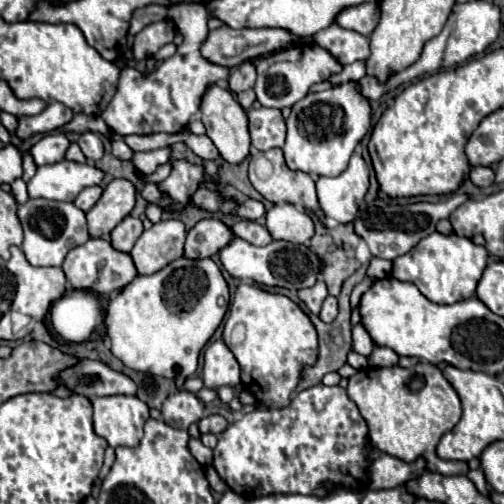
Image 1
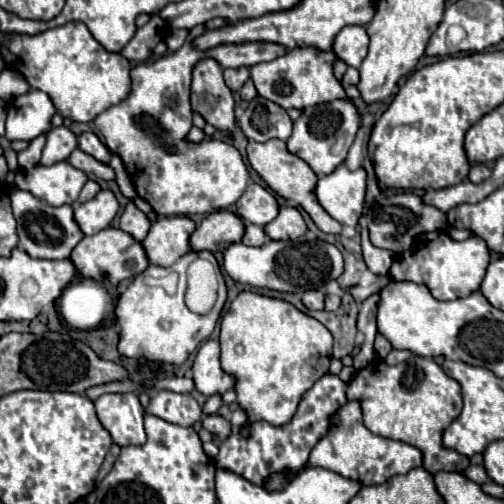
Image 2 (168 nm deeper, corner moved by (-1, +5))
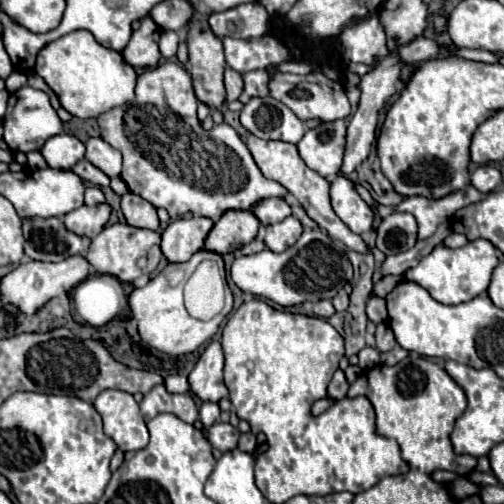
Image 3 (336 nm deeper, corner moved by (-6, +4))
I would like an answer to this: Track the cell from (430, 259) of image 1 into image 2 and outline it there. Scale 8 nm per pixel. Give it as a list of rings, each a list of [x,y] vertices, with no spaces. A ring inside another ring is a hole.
[[[435,231],[419,235],[409,251],[397,255],[389,275],[395,281],[423,283],[429,287],[435,299],[449,301],[449,299],[467,297],[469,293],[477,291],[485,277],[487,265],[489,265],[489,249],[485,241],[481,241],[481,237],[475,235],[465,241],[455,241],[445,231]]]

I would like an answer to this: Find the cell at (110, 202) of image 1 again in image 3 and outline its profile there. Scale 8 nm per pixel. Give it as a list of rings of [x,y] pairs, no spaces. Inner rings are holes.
[[[98,204],[98,206],[80,206],[78,210],[66,214],[62,222],[70,232],[94,238],[102,232],[108,218],[110,218],[110,206]]]

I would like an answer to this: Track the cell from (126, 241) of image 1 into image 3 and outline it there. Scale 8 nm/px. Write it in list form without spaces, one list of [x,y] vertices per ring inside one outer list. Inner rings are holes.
[[[126,192],[122,196],[122,212],[124,212],[124,218],[130,226],[158,230],[156,208],[150,202],[146,202],[144,198],[138,198],[136,194]]]

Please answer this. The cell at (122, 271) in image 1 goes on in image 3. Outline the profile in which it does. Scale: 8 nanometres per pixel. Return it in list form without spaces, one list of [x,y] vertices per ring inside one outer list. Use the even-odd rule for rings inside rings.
[[[110,224],[106,226],[90,244],[90,250],[86,254],[86,260],[94,266],[96,272],[100,274],[110,274],[116,276],[122,282],[132,282],[142,274],[150,274],[156,270],[158,262],[162,258],[160,250],[160,232],[154,230],[144,230],[144,228],[134,228],[130,224]],[[140,256],[148,256],[148,266],[142,270],[136,266],[136,260]]]

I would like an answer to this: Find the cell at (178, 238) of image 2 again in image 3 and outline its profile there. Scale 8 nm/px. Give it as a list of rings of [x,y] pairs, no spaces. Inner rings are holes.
[[[178,218],[162,232],[162,252],[168,262],[186,262],[194,252],[204,248],[204,240],[212,230],[210,218]]]

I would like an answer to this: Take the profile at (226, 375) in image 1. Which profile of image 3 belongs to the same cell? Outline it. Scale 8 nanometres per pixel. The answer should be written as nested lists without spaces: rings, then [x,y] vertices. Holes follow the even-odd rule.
[[[210,342],[196,362],[194,370],[188,374],[190,392],[202,402],[218,402],[228,396],[228,388],[222,380],[224,352],[220,342]]]

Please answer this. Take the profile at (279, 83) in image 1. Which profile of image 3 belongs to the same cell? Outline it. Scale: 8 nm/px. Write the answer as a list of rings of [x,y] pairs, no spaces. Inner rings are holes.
[[[276,74],[270,80],[270,96],[286,104],[302,122],[306,120],[342,120],[350,116],[350,102],[346,98],[346,92],[342,84],[326,80],[320,74],[308,74],[308,76],[296,76],[296,74]]]

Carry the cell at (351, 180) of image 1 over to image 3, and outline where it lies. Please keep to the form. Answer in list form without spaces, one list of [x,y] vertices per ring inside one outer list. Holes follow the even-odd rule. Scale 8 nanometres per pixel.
[[[342,174],[336,176],[334,182],[332,182],[332,186],[330,186],[330,198],[332,198],[332,206],[334,206],[334,212],[338,214],[338,218],[354,234],[364,234],[364,232],[372,230],[374,212],[358,196],[358,192],[354,190],[352,180],[348,180]]]

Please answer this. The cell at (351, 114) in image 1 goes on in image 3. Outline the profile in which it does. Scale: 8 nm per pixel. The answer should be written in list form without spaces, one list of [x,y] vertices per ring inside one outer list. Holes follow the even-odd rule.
[[[326,122],[320,128],[308,130],[304,138],[298,142],[300,158],[308,168],[316,170],[320,176],[334,176],[340,172],[342,156],[344,156],[344,136],[346,122]],[[322,130],[322,134],[320,134]]]

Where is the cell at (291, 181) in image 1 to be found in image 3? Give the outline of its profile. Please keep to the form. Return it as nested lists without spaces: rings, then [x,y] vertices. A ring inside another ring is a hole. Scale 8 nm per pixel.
[[[248,136],[246,140],[248,144],[248,150],[252,152],[258,168],[262,170],[262,174],[270,180],[276,180],[278,184],[282,184],[292,196],[296,196],[300,200],[300,204],[304,206],[304,210],[308,212],[308,216],[320,226],[324,228],[330,236],[338,238],[340,242],[346,244],[348,250],[354,250],[354,252],[362,252],[362,254],[368,254],[372,252],[370,246],[354,232],[350,232],[350,228],[334,214],[332,206],[330,206],[330,182],[326,178],[322,178],[318,172],[310,170],[302,158],[298,156],[298,150],[294,144],[288,144],[288,142],[274,142],[274,140],[262,140],[262,138],[256,138],[256,136]]]

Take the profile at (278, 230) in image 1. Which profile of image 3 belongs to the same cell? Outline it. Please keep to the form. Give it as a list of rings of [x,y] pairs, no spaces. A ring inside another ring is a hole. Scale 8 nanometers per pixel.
[[[288,216],[286,220],[278,222],[278,224],[272,224],[266,228],[266,236],[264,236],[264,242],[270,250],[274,252],[282,252],[290,246],[296,244],[296,240],[300,238],[302,234],[302,224],[296,216]]]

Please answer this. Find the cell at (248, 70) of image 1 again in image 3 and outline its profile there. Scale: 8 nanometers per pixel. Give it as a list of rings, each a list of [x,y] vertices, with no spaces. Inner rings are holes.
[[[226,68],[226,70],[224,70],[224,88],[226,88],[226,100],[228,100],[228,102],[238,100],[238,96],[240,96],[242,90],[244,90],[242,76],[240,76],[236,70]]]

